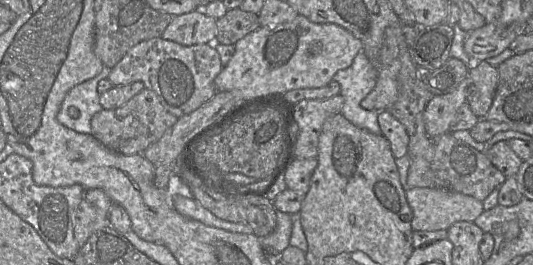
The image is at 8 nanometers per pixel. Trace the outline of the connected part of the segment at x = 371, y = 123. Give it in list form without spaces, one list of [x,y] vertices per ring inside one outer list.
[[[363,51],[354,58],[352,64],[339,70],[333,76],[340,85],[340,95],[343,97],[342,115],[353,125],[379,135],[378,112],[366,110],[361,101],[373,90],[377,81],[377,70]]]

